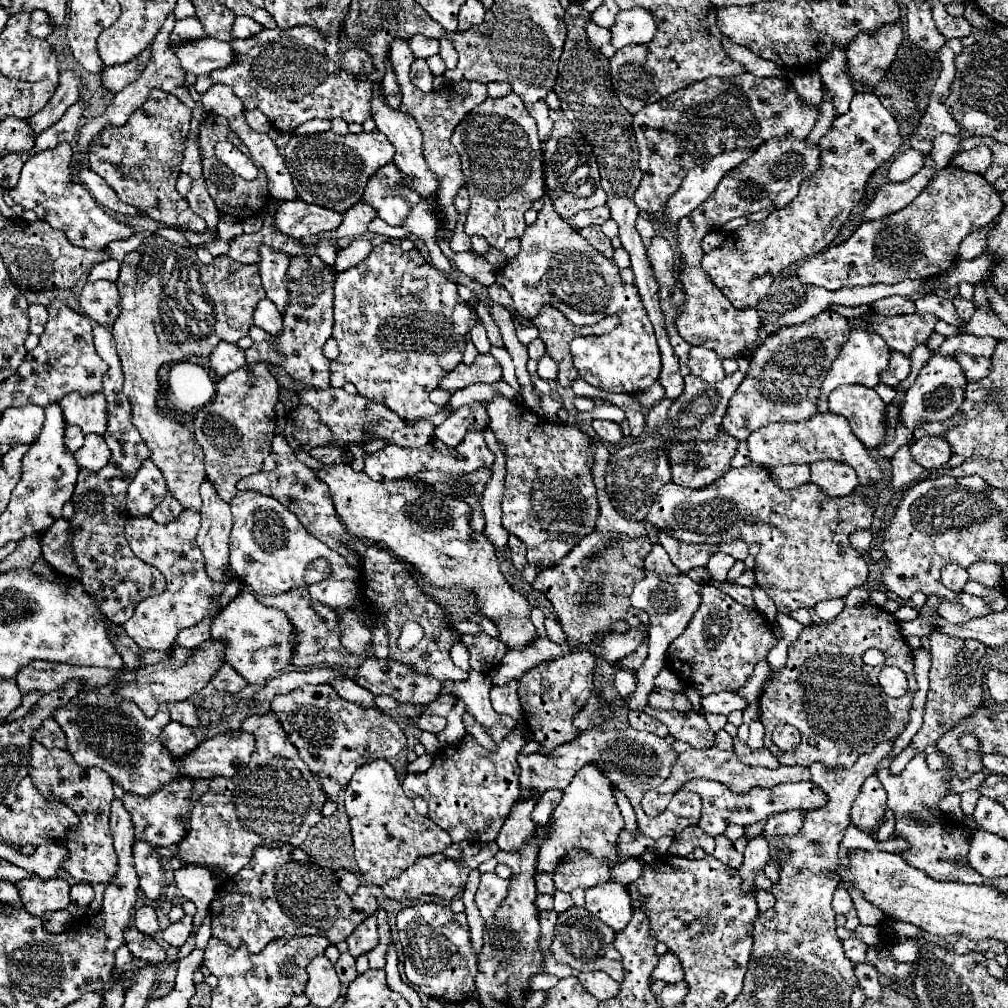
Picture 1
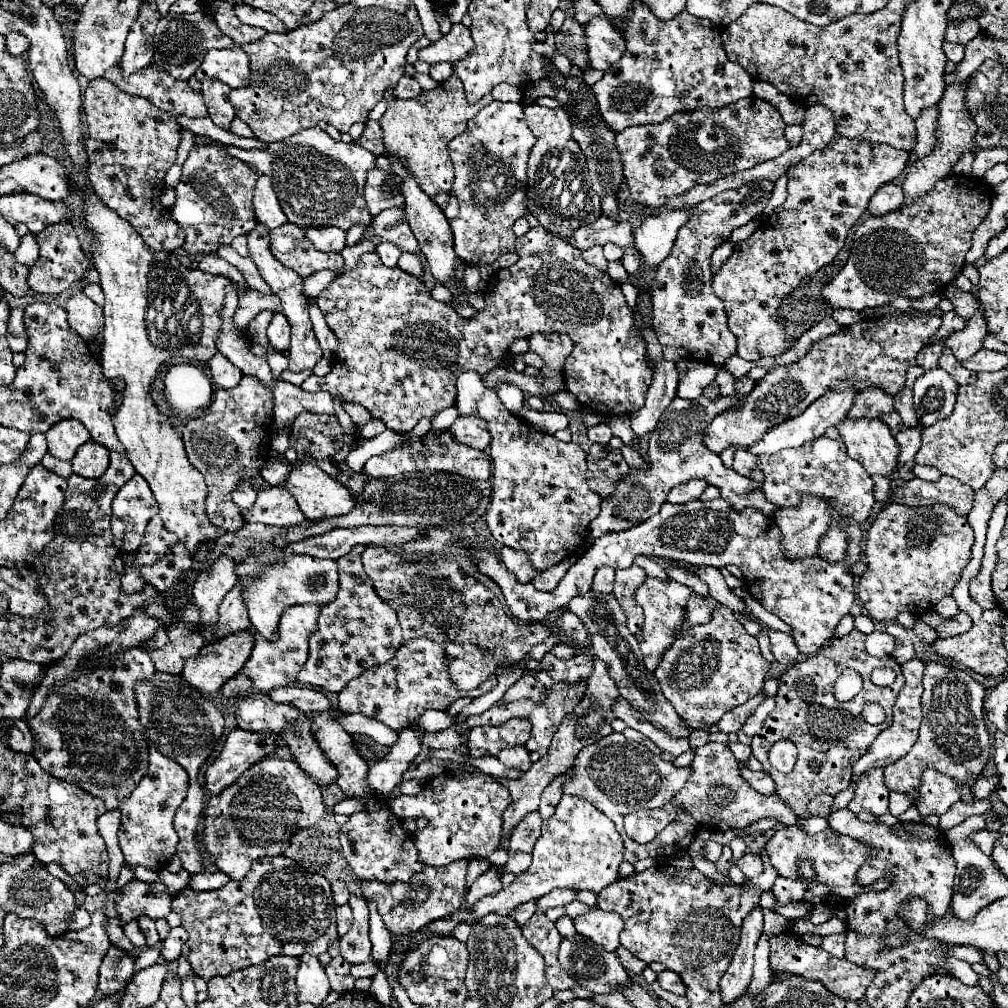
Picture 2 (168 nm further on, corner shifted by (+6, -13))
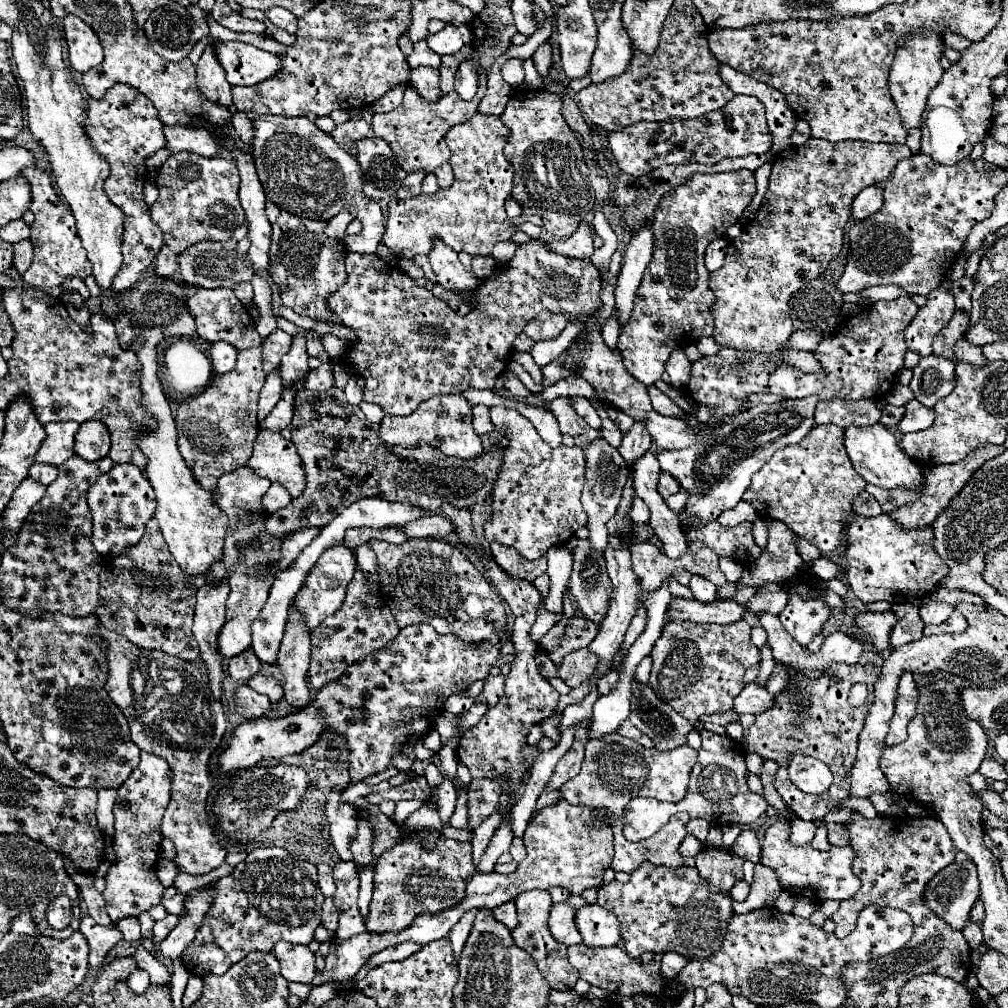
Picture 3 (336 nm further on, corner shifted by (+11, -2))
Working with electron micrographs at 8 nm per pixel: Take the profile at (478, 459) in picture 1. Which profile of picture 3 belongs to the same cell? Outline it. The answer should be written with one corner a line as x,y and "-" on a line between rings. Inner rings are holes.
435,395
421,403
417,411
413,411
407,417
391,417
387,415
381,421
381,439
389,445
417,445
417,441
425,441
437,449
441,449
445,455
453,455
459,459
473,459
483,451
481,439
475,433
471,425
471,409
473,405
461,397
461,395

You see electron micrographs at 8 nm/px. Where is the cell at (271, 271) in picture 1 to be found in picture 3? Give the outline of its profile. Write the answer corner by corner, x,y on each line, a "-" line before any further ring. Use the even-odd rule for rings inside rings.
277,329
273,331
265,341
263,341
263,373
269,375
277,371
281,357
289,351
293,337
287,335
285,331

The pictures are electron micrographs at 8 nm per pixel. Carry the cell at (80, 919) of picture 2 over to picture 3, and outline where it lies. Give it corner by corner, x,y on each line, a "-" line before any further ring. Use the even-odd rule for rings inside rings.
91,917
81,919
79,931
83,933
83,937
89,943
89,965
91,967
101,967
103,961
105,961
105,955
109,953
109,949
123,939
121,931
115,925
101,927

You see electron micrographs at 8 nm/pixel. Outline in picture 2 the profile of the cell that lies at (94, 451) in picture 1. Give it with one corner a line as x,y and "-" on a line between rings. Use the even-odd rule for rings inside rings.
86,442
78,448
72,460
72,468
82,478
98,478
108,468
108,448
96,442

